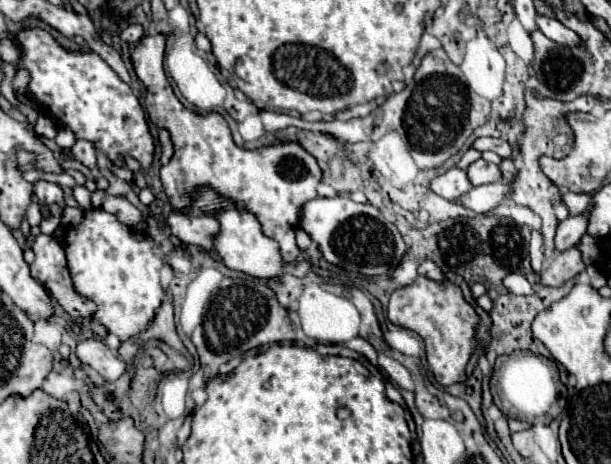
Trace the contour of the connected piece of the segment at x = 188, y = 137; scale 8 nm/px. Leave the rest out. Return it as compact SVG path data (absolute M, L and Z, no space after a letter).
M157 33L143 37L131 59L137 77L147 87L145 107L149 119L157 127L169 129L175 145L173 159L161 167L161 181L165 193L177 211L187 211L191 207L191 197L187 195L191 187L209 185L217 189L221 195L229 197L233 203L243 205L247 211L255 213L257 221L263 227L263 233L279 243L281 257L285 263L295 261L299 255L299 247L295 243L295 231L299 229L301 209L307 201L319 197L317 185L323 179L323 171L317 159L307 153L299 143L275 143L259 149L243 149L235 145L229 125L221 113L197 115L183 107L183 103L175 97L175 91L165 75L163 57L165 57L167 35Z

